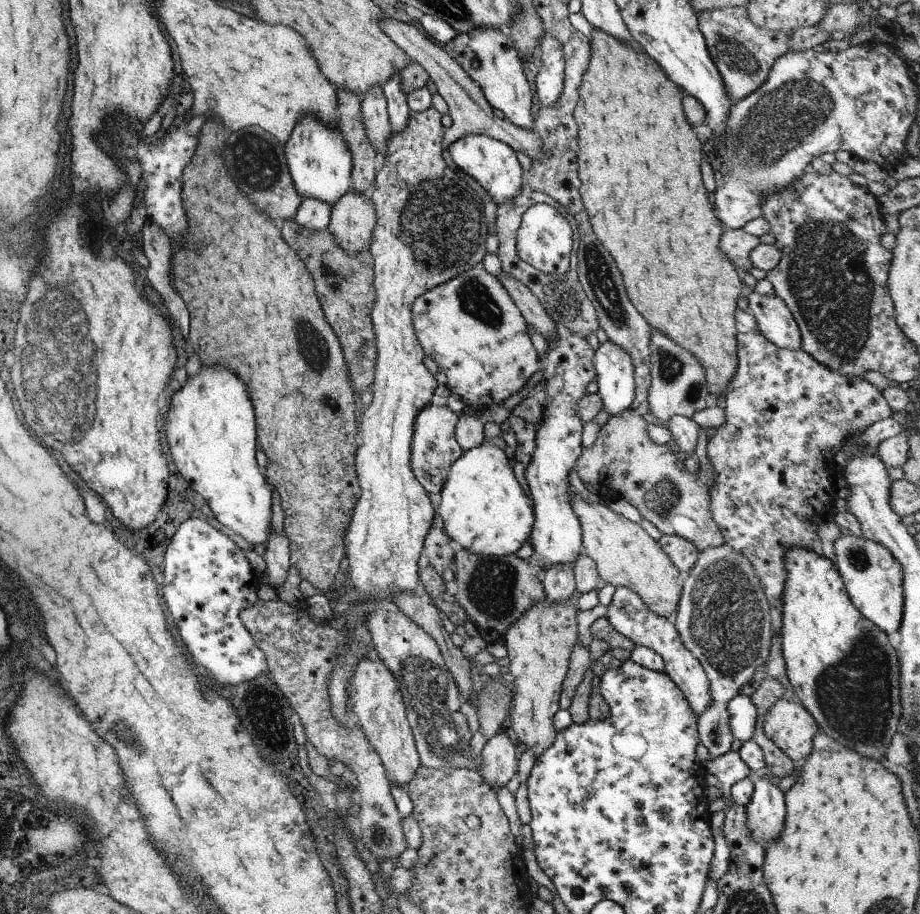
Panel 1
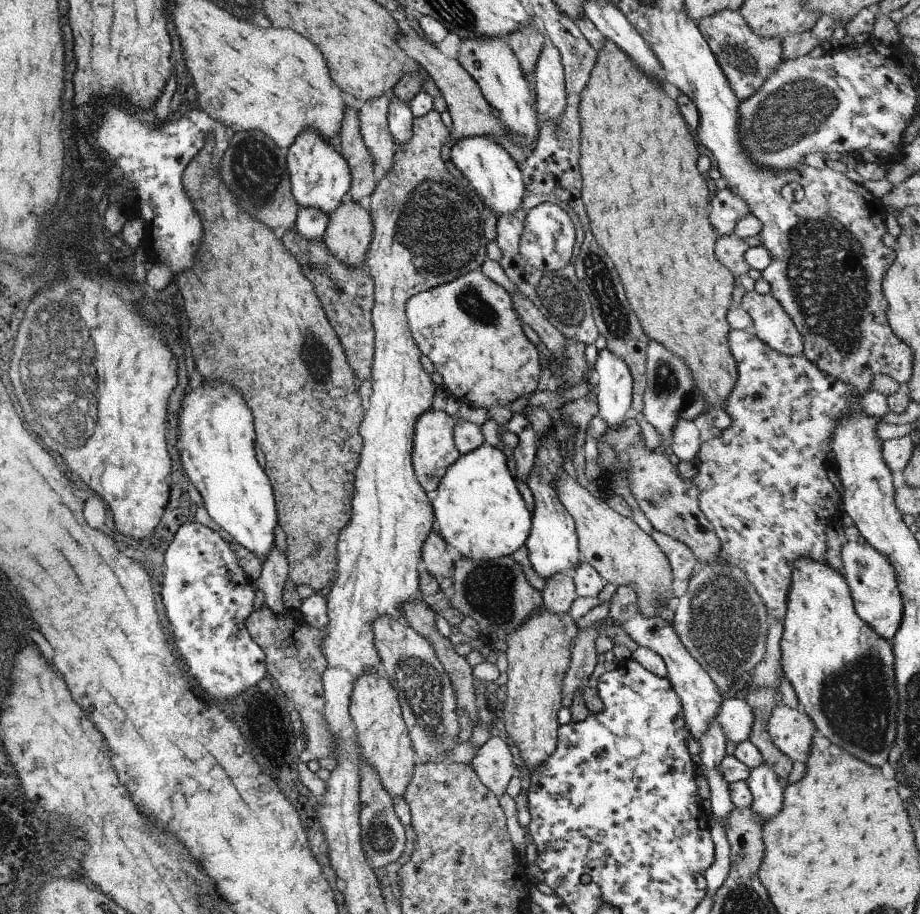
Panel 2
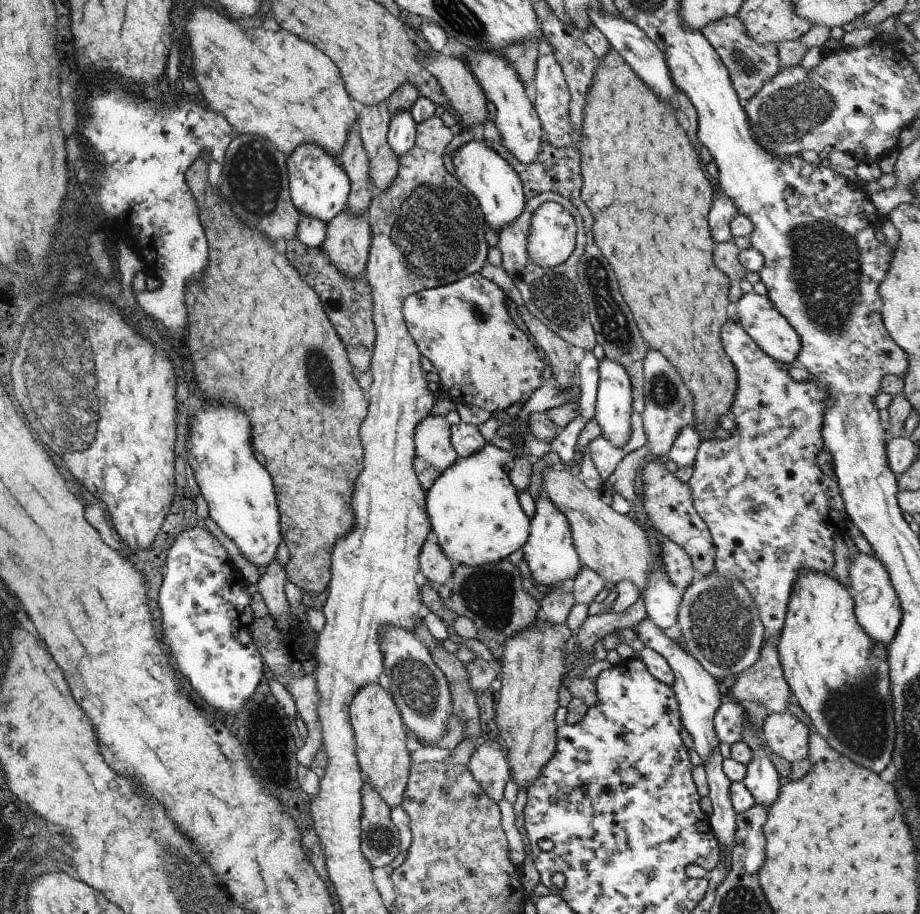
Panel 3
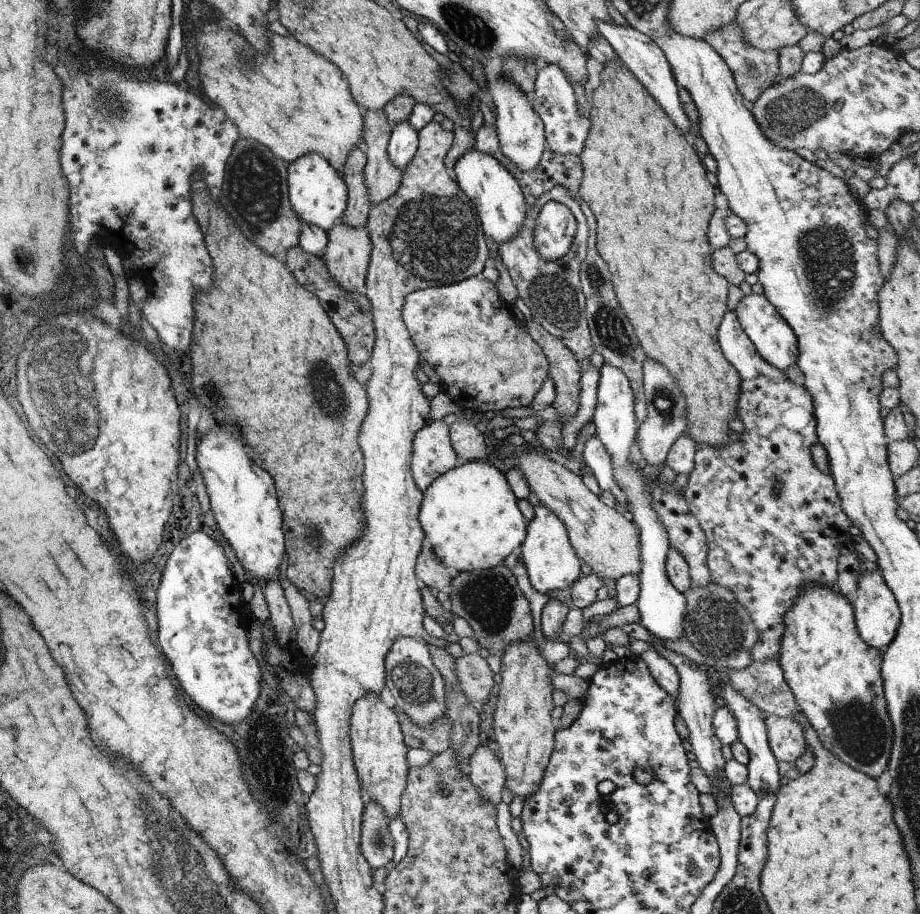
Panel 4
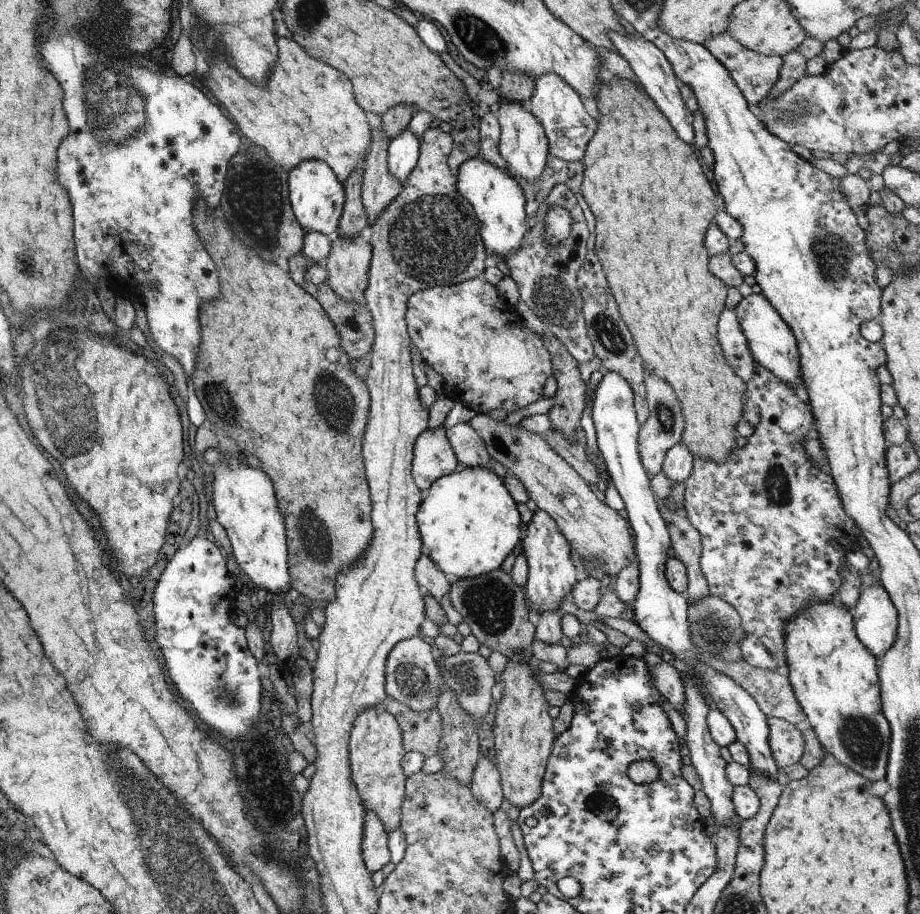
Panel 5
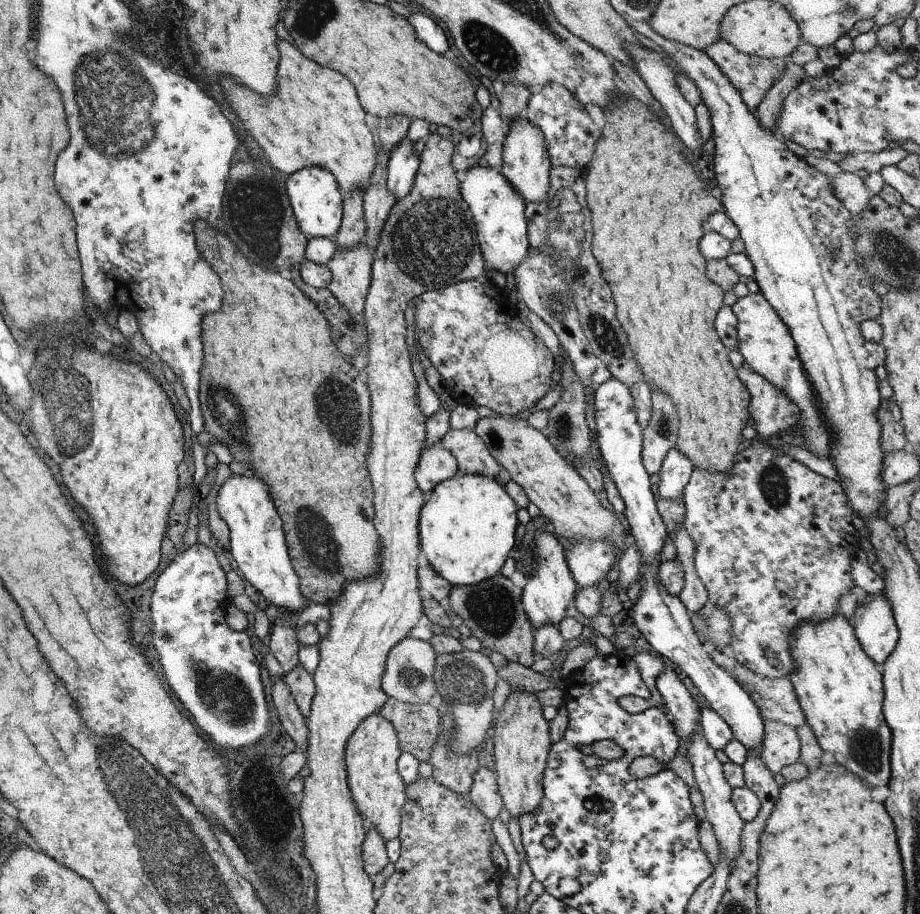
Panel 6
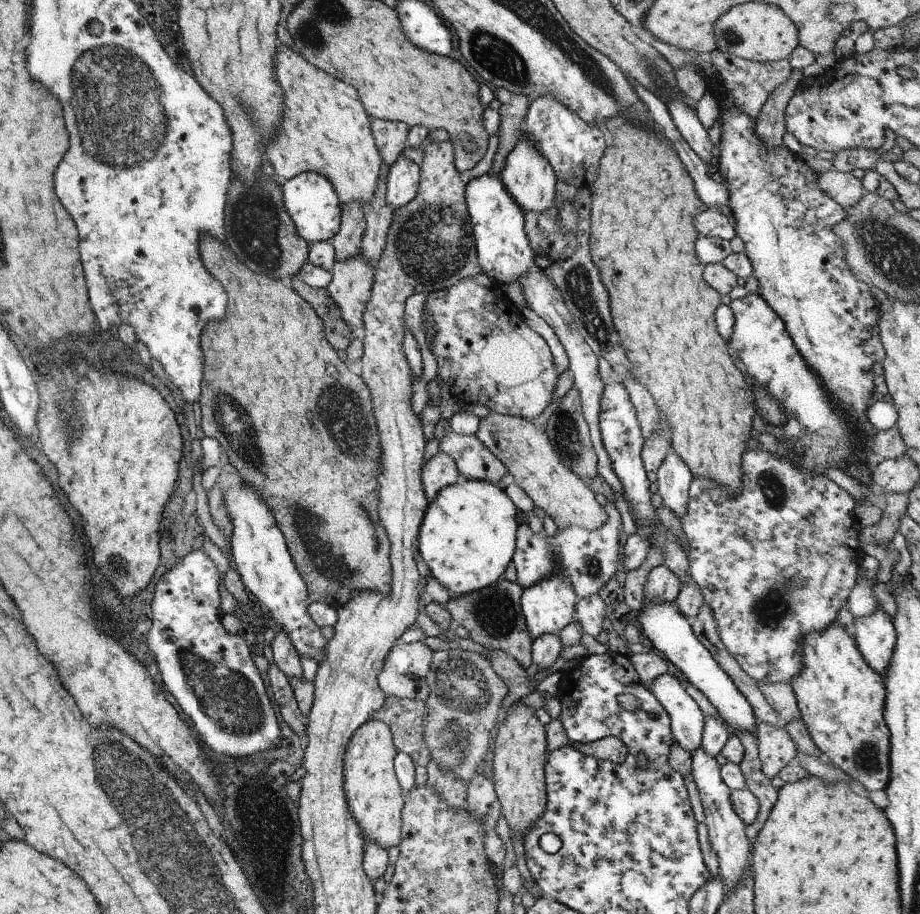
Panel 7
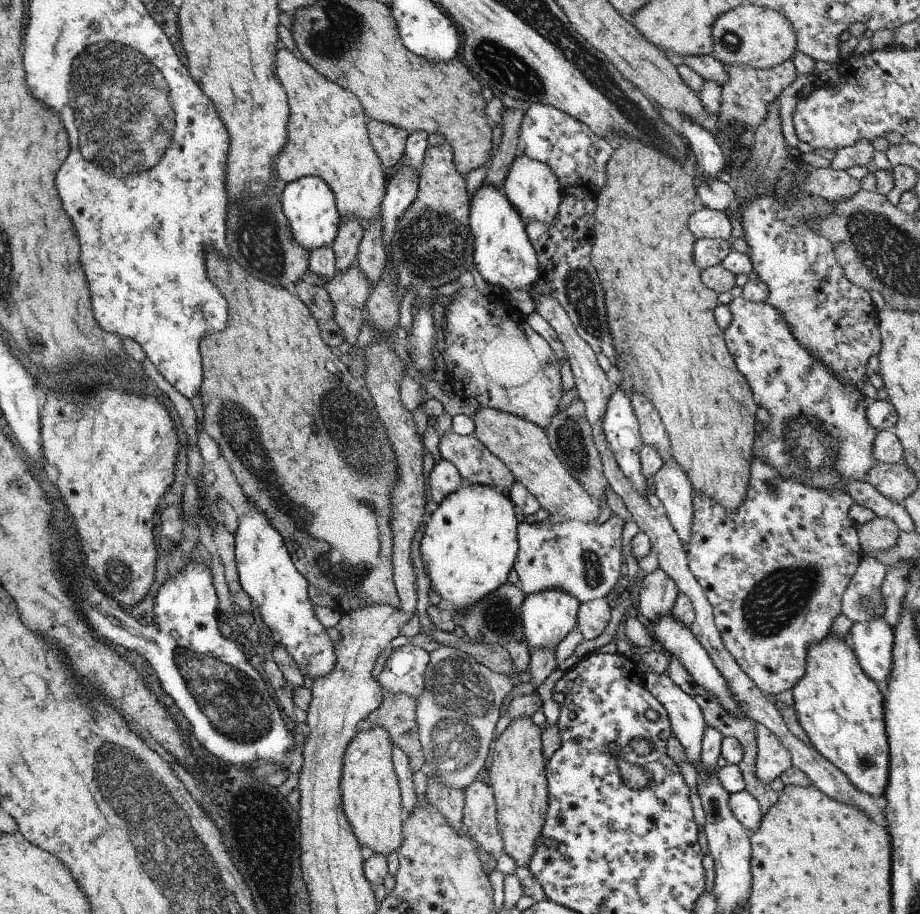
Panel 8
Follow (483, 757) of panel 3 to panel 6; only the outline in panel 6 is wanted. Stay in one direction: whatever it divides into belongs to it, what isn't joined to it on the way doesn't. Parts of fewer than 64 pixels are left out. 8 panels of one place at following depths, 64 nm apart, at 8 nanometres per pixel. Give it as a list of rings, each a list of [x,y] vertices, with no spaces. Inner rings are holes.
[[[478,767],[472,776],[468,798],[488,819],[495,818],[503,807],[496,774],[489,768]]]

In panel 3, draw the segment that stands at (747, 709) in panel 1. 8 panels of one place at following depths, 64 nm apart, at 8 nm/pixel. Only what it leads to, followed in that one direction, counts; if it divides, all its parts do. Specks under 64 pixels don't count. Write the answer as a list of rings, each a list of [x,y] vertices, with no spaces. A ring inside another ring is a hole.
[[[729,696],[727,702],[721,702],[713,717],[713,726],[718,742],[732,745],[742,740],[742,731],[746,716],[739,702],[734,702]]]

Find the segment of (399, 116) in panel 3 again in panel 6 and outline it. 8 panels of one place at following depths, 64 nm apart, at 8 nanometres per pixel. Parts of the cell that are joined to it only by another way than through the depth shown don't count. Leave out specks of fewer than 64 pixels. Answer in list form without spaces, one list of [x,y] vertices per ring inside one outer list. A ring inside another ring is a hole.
[[[405,136],[388,154],[386,186],[394,194],[395,200],[404,197],[412,187],[414,172],[418,167],[418,149],[418,145]]]

